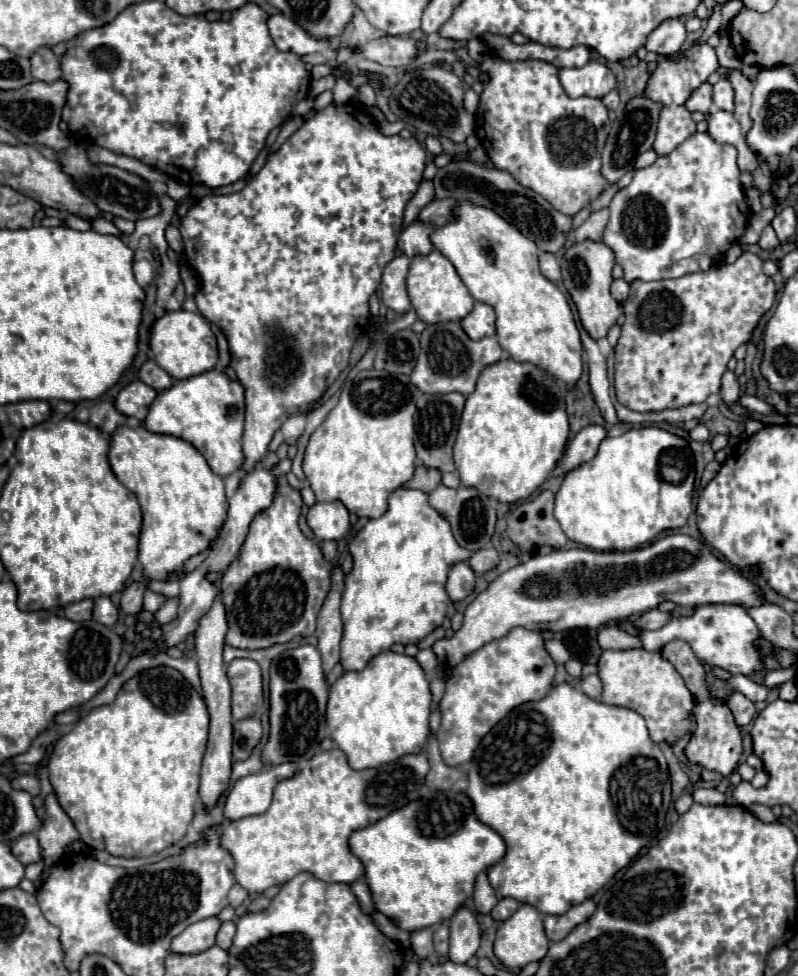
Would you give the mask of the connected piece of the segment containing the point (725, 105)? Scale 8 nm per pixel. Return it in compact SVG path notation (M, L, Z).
M719 79L713 85L713 105L721 111L733 111L733 101L735 101L735 93L733 87L727 79Z

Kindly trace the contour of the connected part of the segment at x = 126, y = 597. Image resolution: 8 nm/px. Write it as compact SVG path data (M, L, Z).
M131 583L123 595L121 595L121 611L127 615L135 615L143 609L143 593L145 593L143 583Z

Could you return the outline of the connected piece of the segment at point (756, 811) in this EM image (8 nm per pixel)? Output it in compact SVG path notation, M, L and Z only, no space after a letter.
M751 805L749 807L749 811L757 817L757 819L761 819L761 821L765 821L765 823L775 823L777 821L777 817L773 815L773 811L769 809L769 807L765 807L765 805Z

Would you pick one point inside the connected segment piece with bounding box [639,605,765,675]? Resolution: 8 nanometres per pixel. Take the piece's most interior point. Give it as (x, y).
(722, 635)

